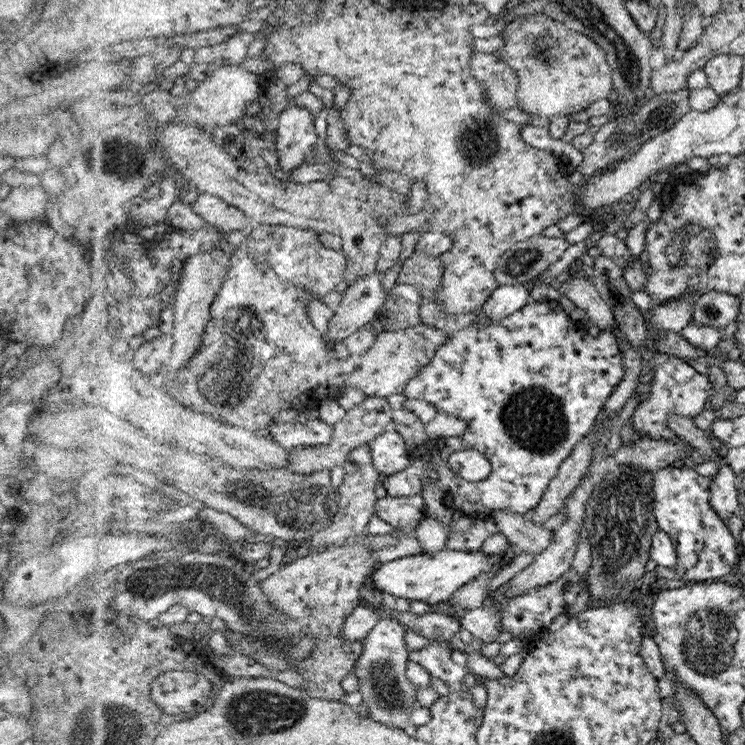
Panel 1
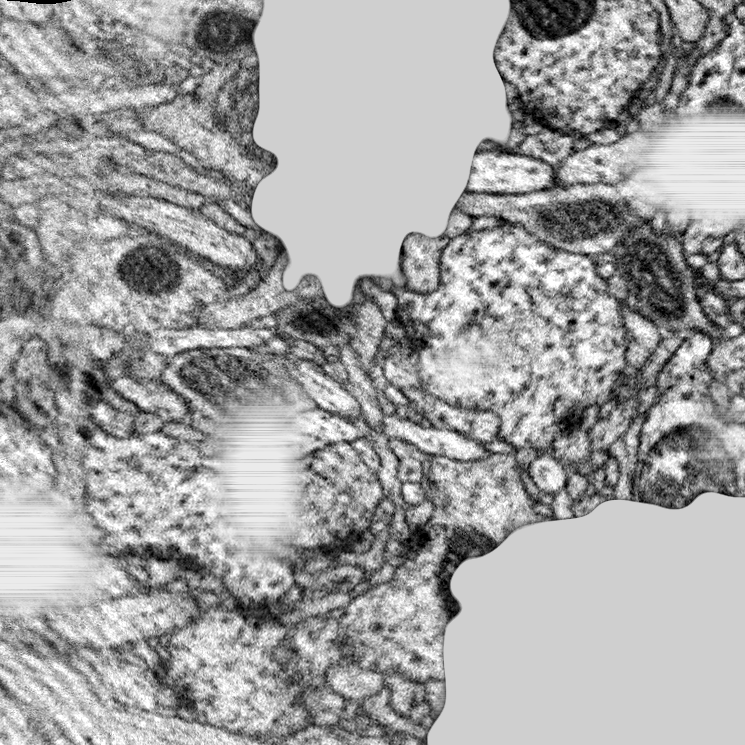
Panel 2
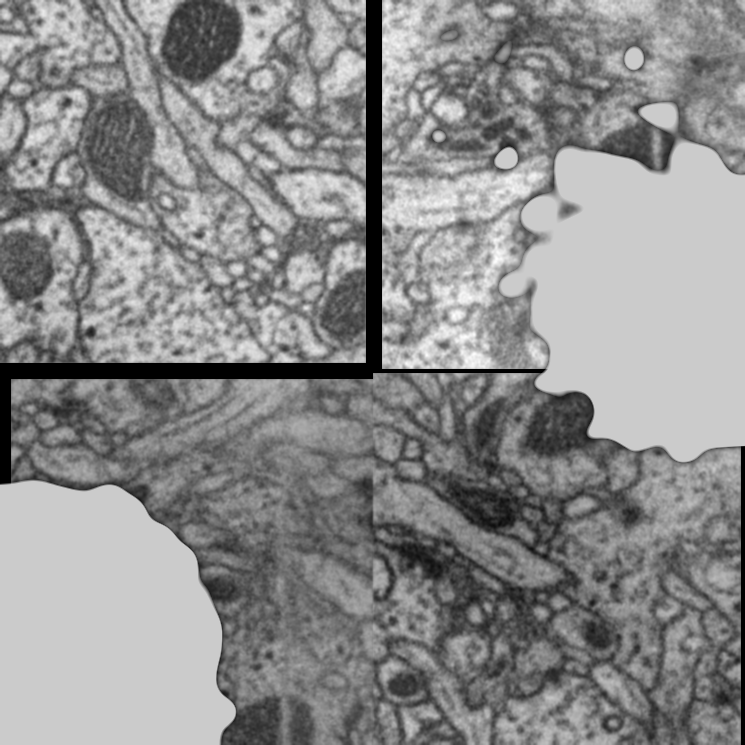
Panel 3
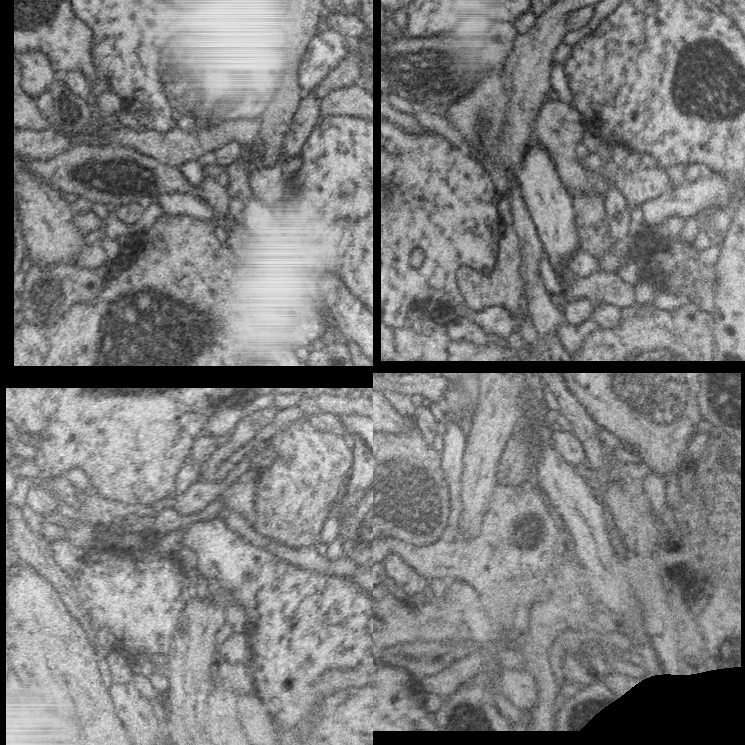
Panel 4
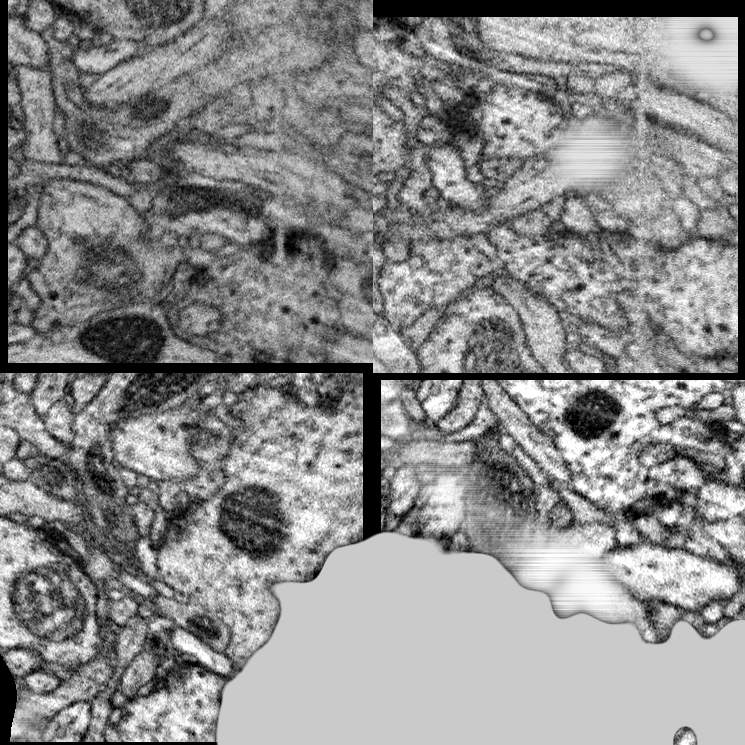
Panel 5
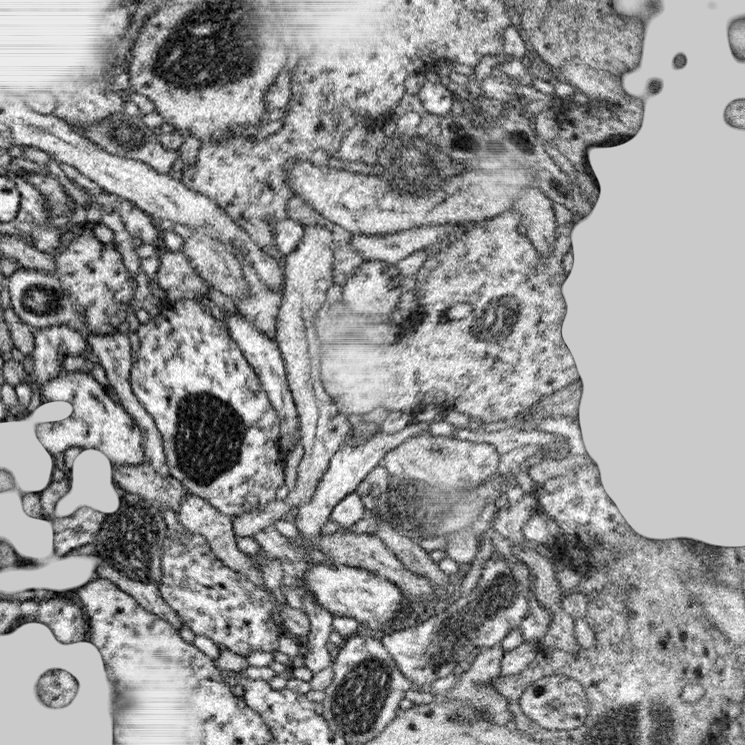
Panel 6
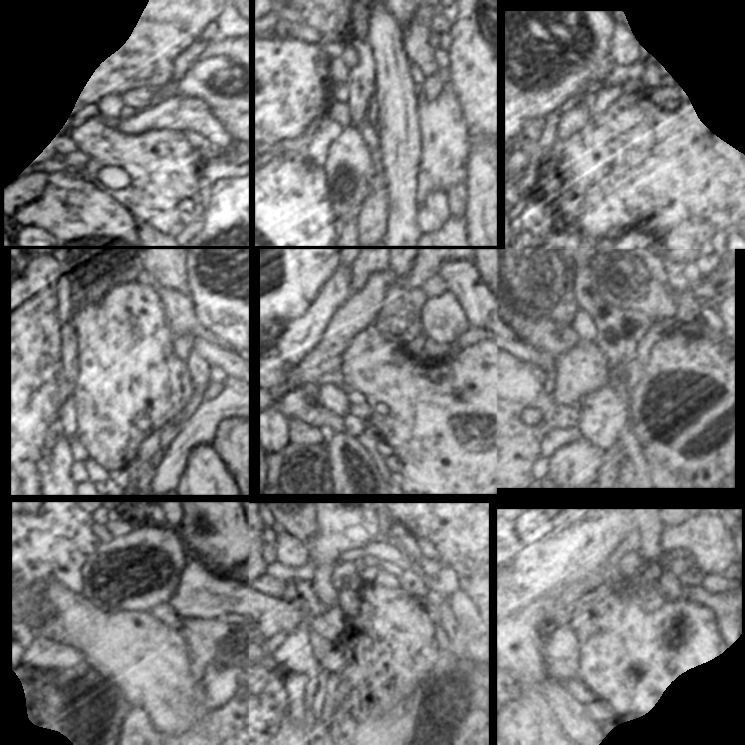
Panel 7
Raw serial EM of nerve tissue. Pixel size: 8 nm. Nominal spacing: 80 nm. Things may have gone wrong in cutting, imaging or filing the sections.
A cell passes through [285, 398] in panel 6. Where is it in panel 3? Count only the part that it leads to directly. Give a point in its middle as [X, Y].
[628, 695]

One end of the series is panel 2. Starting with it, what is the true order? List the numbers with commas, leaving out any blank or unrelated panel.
2, 4, 5, 1, 3, 6, 7

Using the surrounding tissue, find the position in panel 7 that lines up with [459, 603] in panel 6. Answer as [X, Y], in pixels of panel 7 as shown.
[254, 589]

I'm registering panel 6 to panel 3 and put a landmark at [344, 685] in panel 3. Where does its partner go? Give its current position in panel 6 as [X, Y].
[704, 699]

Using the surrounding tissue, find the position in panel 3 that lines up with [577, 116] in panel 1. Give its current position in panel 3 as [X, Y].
[535, 488]

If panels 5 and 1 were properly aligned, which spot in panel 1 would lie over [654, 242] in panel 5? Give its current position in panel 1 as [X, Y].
[85, 220]

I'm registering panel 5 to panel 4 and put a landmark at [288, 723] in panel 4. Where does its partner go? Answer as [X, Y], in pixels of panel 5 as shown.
[664, 252]

